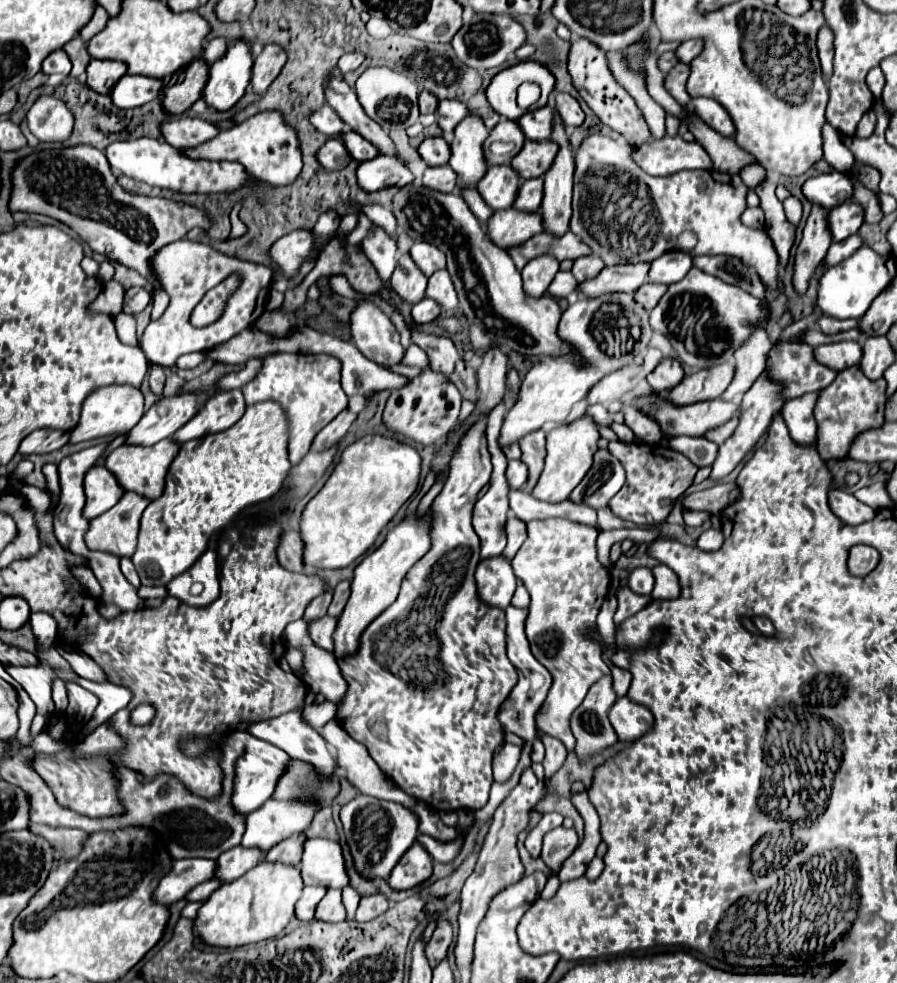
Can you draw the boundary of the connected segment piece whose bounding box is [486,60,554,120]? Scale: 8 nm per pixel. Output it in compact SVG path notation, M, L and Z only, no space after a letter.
M532 60L520 62L512 68L506 68L492 78L490 86L486 88L486 96L488 96L490 106L500 116L506 116L508 120L518 120L524 114L524 110L516 106L516 90L524 82L534 82L542 88L542 96L536 106L538 108L546 106L548 94L554 88L554 76L542 64L532 62Z

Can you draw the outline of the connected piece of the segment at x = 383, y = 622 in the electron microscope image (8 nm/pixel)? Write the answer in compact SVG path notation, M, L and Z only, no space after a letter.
M486 418L476 420L458 440L458 446L454 450L454 454L450 456L450 470L444 482L442 492L436 496L436 500L432 502L432 510L434 510L434 526L432 526L432 548L430 552L420 558L412 568L410 574L406 574L400 594L396 598L396 602L392 606L388 606L378 620L374 620L360 638L360 646L354 654L348 654L346 658L338 660L338 666L342 670L342 676L348 684L348 690L344 694L344 698L338 704L336 710L336 720L342 722L340 726L358 742L362 742L368 750L370 756L382 766L382 770L386 770L386 774L390 774L390 778L394 780L396 786L400 786L406 794L416 796L420 800L424 800L430 808L434 808L436 812L448 812L448 810L478 810L488 802L488 794L492 788L492 758L494 758L494 750L504 742L504 730L496 718L500 704L508 698L508 694L512 692L512 688L518 682L518 672L512 666L512 662L506 656L506 634L504 634L504 612L502 610L490 610L490 606L482 606L482 602L478 602L476 596L476 582L474 582L474 570L476 564L480 562L480 542L476 532L472 530L472 506L476 502L476 494L478 490L488 484L490 480L490 472L492 472L492 464L490 464L490 452L486 448Z

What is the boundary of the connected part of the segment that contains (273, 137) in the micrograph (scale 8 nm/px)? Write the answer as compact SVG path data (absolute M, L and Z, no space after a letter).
M266 110L246 118L240 124L234 124L230 130L222 130L218 138L206 142L206 146L196 146L194 150L184 150L192 158L216 158L242 162L246 170L258 180L264 180L272 186L288 186L302 172L302 150L298 130L290 126L280 110Z

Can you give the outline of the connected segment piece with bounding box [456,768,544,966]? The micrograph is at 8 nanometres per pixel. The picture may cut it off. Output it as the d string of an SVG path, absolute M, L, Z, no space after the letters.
M526 768L518 780L518 784L512 788L512 792L500 802L500 806L494 812L494 820L490 826L490 832L482 844L478 864L470 878L466 880L462 888L462 912L458 916L458 940L456 940L456 964L466 966L472 960L472 946L474 946L474 934L488 910L488 902L498 890L504 890L506 886L518 882L524 876L524 866L518 858L516 850L516 836L528 826L528 812L532 806L540 800L544 794L544 782L540 782L530 768Z

